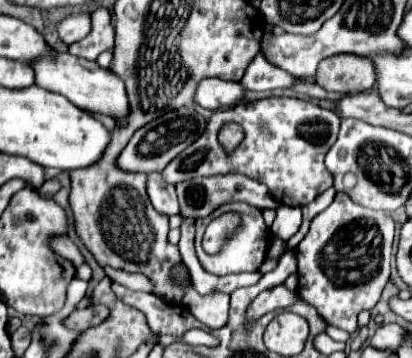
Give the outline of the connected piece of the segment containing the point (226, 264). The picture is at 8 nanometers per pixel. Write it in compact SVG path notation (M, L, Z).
M222 205L212 213L212 219L224 215L224 213L236 213L240 215L240 227L228 237L228 241L224 243L224 247L220 249L220 253L216 255L208 255L202 249L202 233L206 229L206 225L210 223L208 219L198 219L196 221L196 255L200 259L200 265L204 267L204 271L212 273L212 275L230 275L230 273L244 273L244 271L256 271L266 255L266 241L268 241L268 233L270 229L266 227L264 219L262 219L262 211L258 211L256 207L250 205Z

